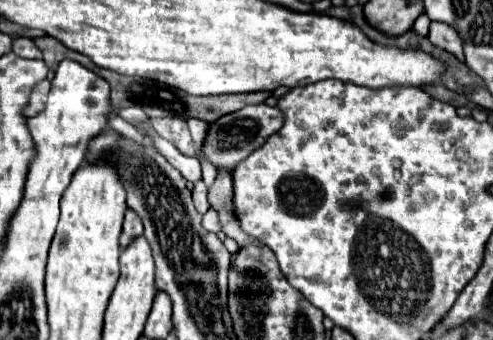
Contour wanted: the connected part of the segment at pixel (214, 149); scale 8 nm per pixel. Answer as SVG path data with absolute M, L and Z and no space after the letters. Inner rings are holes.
M257 104L257 106L245 106L233 114L227 114L223 118L219 118L217 122L211 124L207 138L205 138L205 146L203 146L203 154L207 160L211 160L217 168L227 168L233 170L243 158L247 158L253 150L257 150L271 134L275 134L281 126L283 126L285 118L283 112L279 108L267 106L267 104Z

